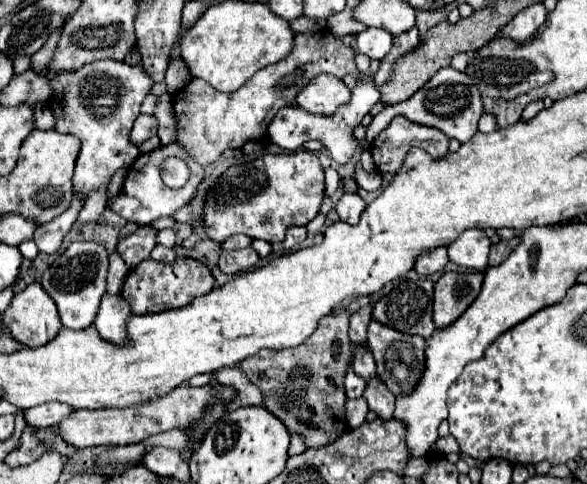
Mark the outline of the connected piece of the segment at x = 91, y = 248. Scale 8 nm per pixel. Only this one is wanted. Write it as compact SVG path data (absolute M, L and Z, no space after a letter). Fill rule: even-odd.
M77 241L71 243L45 271L43 275L43 289L49 293L49 297L55 301L59 309L59 317L63 327L69 329L85 329L95 321L99 301L103 293L107 291L105 287L105 277L107 277L107 251L103 245L93 243L93 241Z

